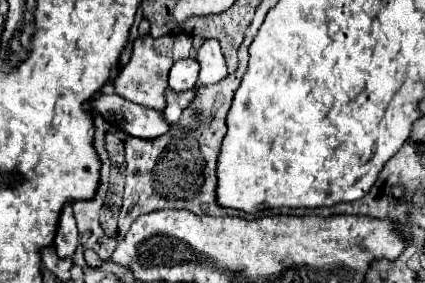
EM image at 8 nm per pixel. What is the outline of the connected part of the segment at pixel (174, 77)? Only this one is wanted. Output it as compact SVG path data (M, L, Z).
M196 58L178 60L170 70L170 88L176 92L184 92L192 88L198 82L198 72L200 72L200 66Z

